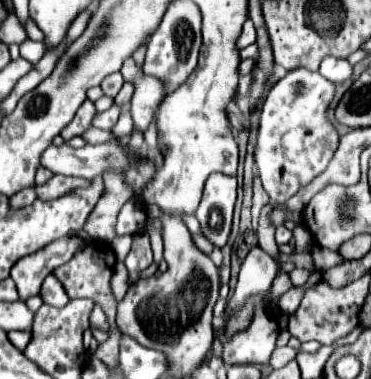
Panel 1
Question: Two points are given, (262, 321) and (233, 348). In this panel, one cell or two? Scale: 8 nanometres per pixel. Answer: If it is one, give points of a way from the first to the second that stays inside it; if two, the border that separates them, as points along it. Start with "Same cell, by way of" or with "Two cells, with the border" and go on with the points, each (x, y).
Same cell, by way of (251, 340)

